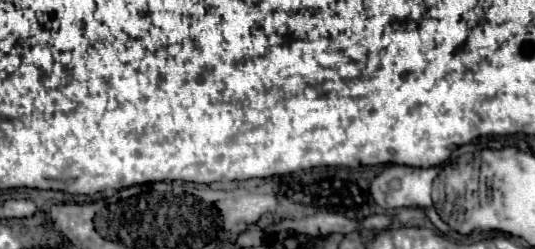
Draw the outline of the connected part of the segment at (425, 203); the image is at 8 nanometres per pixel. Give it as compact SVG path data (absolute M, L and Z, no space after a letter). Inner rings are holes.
M391 165L387 167L375 181L371 183L371 195L375 203L383 209L397 209L397 207L413 207L413 209L423 209L429 220L441 232L450 233L450 228L440 218L433 201L431 201L431 185L439 173L439 167L429 167L429 169L417 169L417 167L405 167L405 165Z

